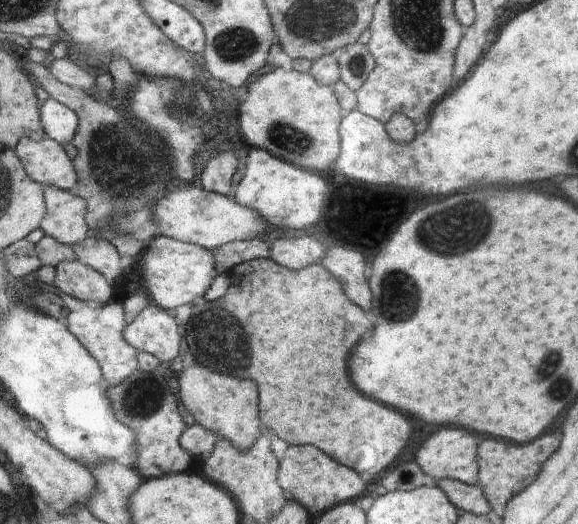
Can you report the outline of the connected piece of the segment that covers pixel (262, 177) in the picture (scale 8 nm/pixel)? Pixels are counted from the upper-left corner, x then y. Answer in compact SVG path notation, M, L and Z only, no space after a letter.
M253 147L249 151L245 167L233 198L241 207L259 213L269 223L269 227L297 230L317 223L327 193L327 183L323 181L323 177L269 155L268 151Z

